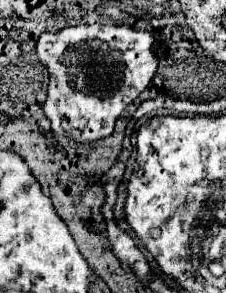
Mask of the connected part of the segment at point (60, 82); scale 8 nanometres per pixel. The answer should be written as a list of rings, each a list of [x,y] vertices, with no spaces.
[[[77,25],[57,33],[43,33],[37,41],[37,55],[49,69],[49,97],[43,103],[43,111],[51,121],[55,135],[65,135],[77,143],[89,143],[113,133],[115,121],[133,103],[141,91],[147,89],[157,71],[157,59],[153,55],[153,35],[147,31],[135,31],[131,25]]]

